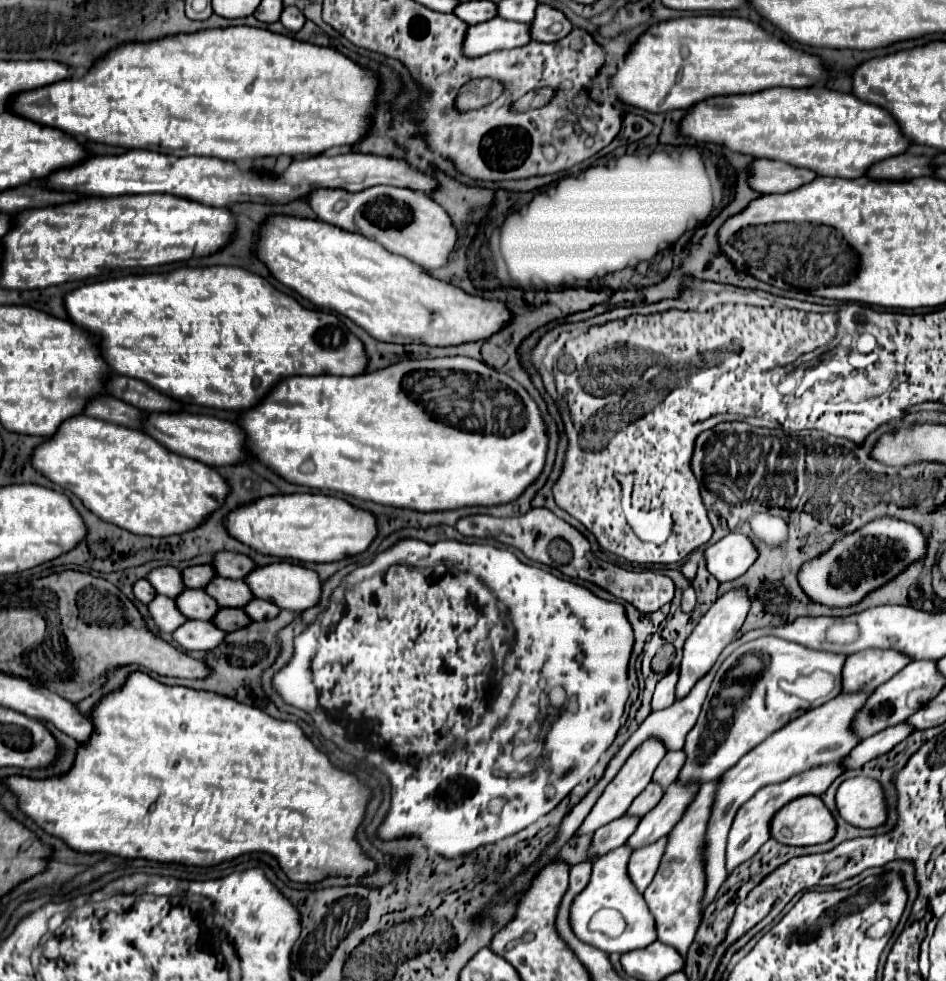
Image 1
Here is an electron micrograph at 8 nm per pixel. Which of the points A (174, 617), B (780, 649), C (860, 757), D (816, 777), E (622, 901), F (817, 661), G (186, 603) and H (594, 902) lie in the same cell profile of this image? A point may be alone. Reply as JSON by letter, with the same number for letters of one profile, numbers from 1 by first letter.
{"A":1,"B":2,"C":3,"D":4,"E":5,"F":2,"G":6,"H":5}

